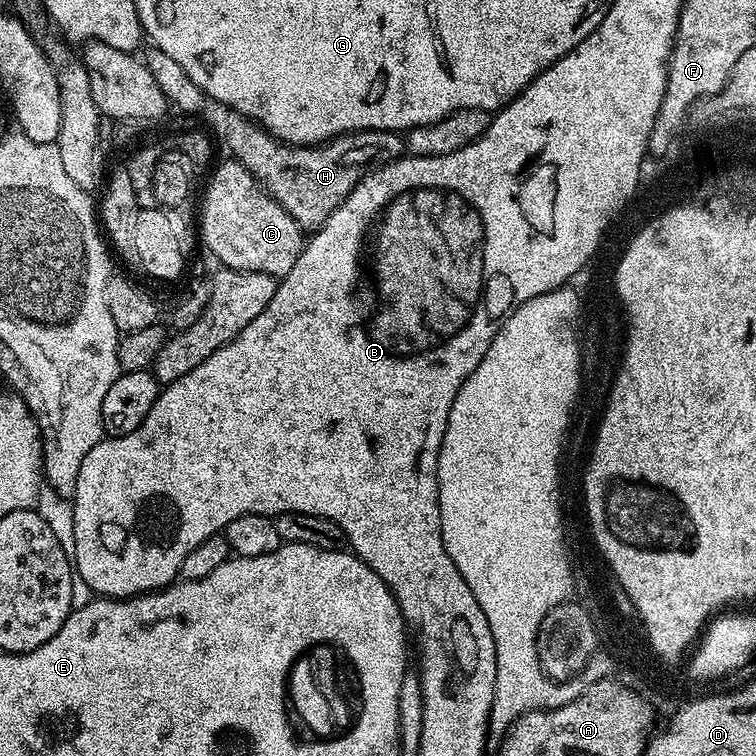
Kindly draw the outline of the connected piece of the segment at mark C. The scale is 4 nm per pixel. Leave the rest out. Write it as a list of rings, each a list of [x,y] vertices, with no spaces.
[[[224,158],[216,166],[211,169],[212,177],[210,172],[202,192],[204,209],[200,208],[198,212],[198,232],[200,236],[204,235],[205,246],[225,268],[261,272],[277,278],[290,274],[304,249],[305,233],[296,225],[294,218],[282,210],[280,203],[260,187],[246,166],[231,158]]]

